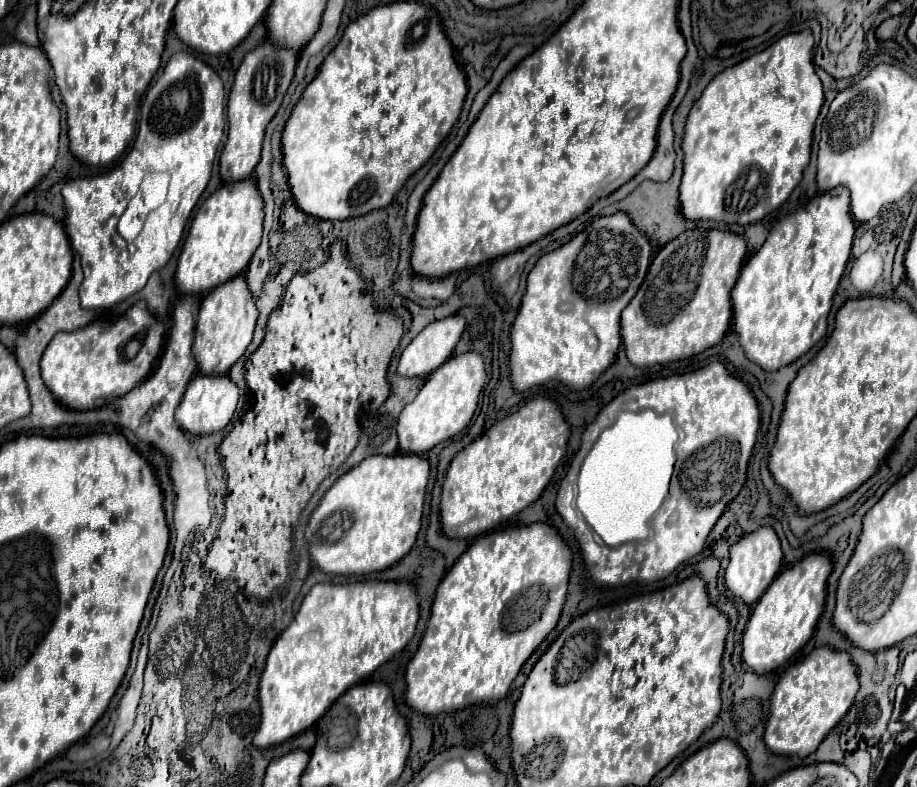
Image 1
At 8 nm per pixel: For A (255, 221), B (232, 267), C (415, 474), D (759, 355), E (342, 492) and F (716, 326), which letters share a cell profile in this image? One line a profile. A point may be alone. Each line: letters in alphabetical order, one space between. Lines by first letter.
A B
C E
D
F

